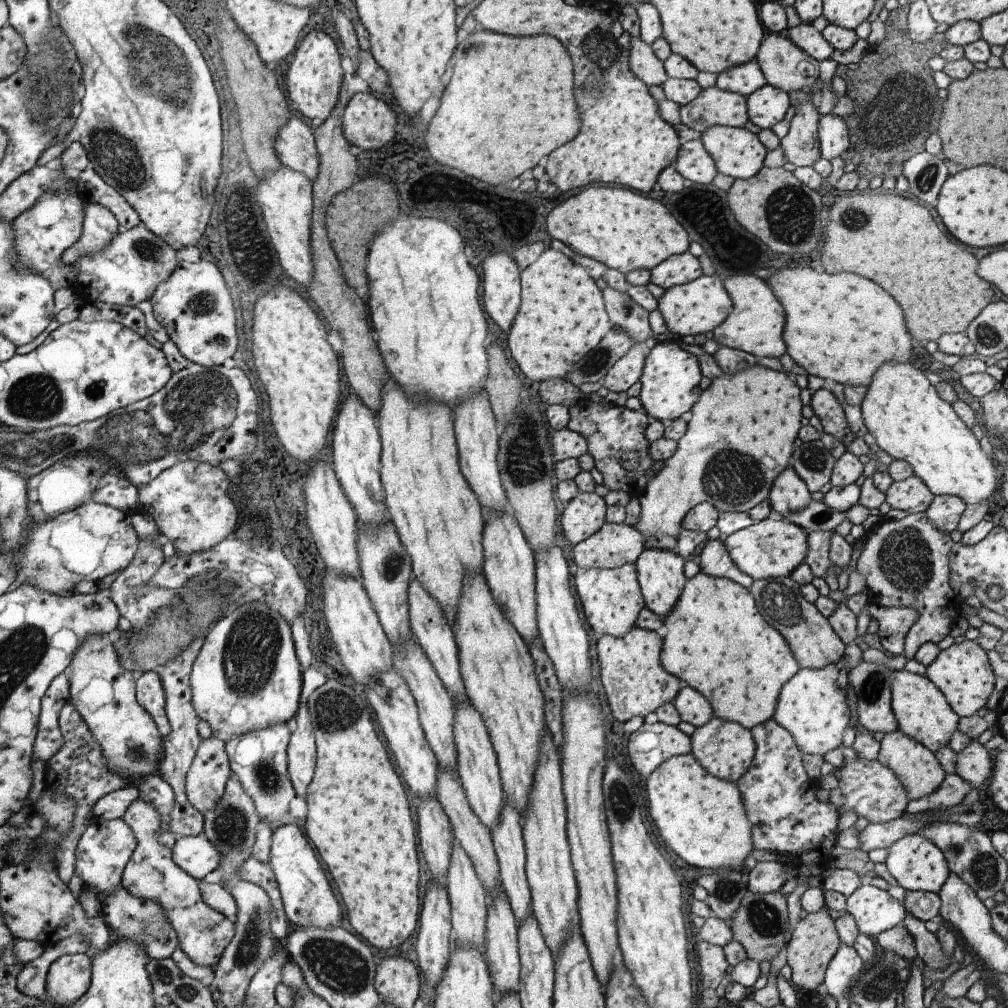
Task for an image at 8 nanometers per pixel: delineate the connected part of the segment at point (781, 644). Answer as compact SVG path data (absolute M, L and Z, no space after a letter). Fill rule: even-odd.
M700 571L686 579L674 608L663 620L666 636L660 653L664 670L677 676L683 685L701 692L711 704L714 716L741 724L749 731L773 718L780 689L801 669L787 640L763 619L755 602L750 589Z

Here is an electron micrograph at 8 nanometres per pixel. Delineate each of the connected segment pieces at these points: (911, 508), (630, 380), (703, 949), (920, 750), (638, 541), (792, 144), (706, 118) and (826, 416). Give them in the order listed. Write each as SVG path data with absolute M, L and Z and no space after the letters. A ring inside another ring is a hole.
M916 475L901 481L893 481L885 492L885 501L892 508L899 508L908 513L925 512L934 497L935 495Z
M638 346L621 356L606 373L604 385L610 392L626 392L632 384L638 382L643 373L646 357Z
M702 940L698 942L698 966L704 988L715 990L721 982L727 982L728 965L723 947Z
M900 730L884 735L877 759L882 766L892 770L898 777L908 795L909 802L930 796L943 783L947 775L935 753Z
M605 522L598 532L573 546L574 562L580 569L613 569L635 563L646 547L643 534L628 522Z
M809 90L792 91L789 101L795 106L795 114L789 131L780 146L786 158L797 167L813 166L821 159L818 136L820 114L811 101Z
M716 85L701 89L692 102L680 107L679 113L681 122L700 134L714 125L744 127L749 120L747 97Z
M818 389L811 396L810 403L814 414L822 423L824 432L842 442L847 450L849 444L855 439L855 434L852 433L846 421L844 410L834 394L828 389Z

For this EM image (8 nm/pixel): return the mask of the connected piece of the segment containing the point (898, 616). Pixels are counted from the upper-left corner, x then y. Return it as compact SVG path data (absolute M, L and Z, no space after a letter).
M867 604L872 619L877 620L880 644L890 654L900 656L904 652L905 636L919 617L914 607L887 607Z

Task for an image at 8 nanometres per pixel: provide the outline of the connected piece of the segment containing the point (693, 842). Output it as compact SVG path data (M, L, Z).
M690 752L684 755L673 756L655 768L646 780L648 792L648 808L650 816L662 836L662 840L690 866L698 868L742 869L750 866L748 856L752 852L753 842L751 826L737 783L712 776Z

